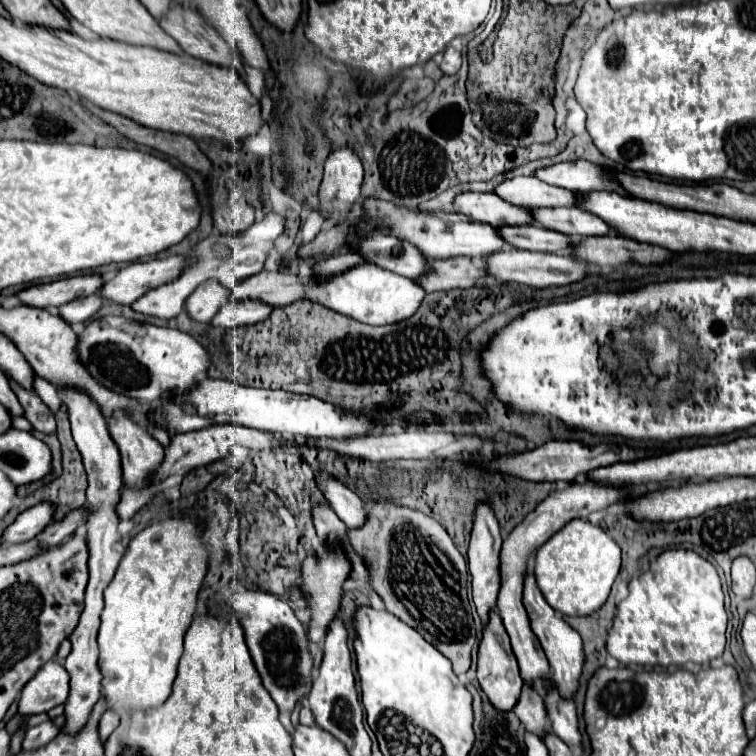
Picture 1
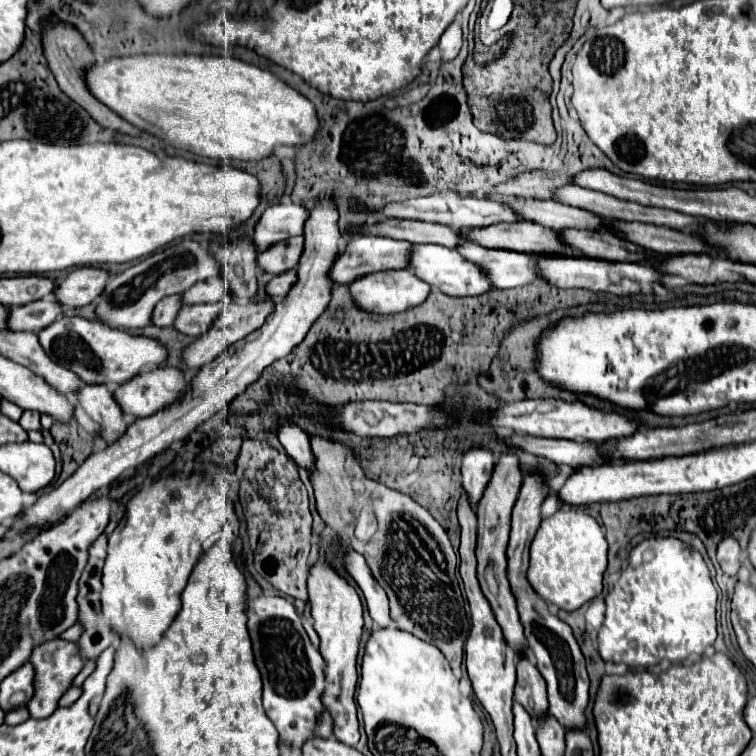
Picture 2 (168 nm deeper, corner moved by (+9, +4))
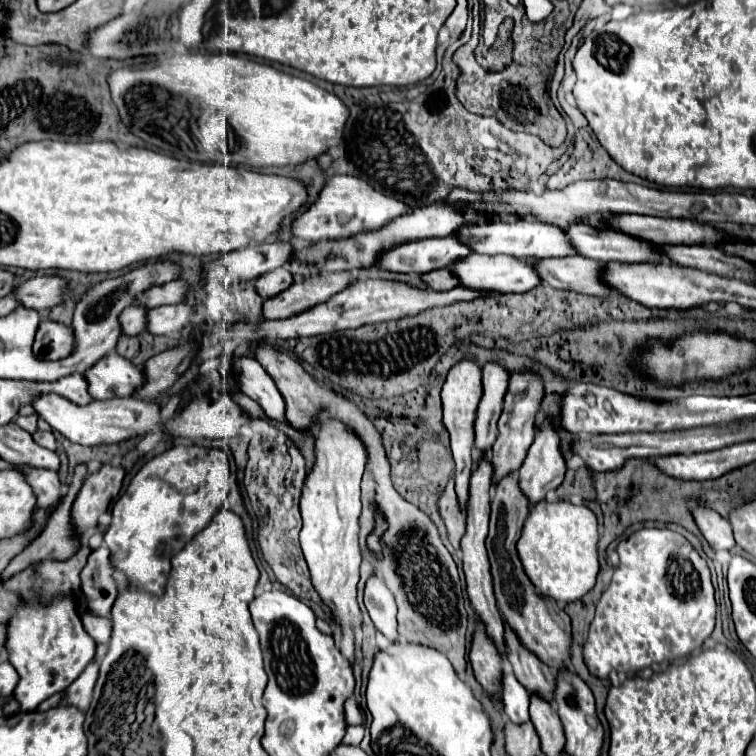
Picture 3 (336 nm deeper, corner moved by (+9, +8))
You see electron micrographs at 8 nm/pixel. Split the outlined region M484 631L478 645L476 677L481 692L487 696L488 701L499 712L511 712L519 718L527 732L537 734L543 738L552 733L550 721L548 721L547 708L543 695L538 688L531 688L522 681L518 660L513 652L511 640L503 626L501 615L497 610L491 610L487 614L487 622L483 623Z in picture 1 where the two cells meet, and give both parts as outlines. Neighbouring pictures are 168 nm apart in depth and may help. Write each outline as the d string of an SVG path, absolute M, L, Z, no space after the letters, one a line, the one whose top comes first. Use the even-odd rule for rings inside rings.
M491 610L487 614L487 622L483 624L484 631L478 645L478 656L475 658L478 665L476 677L481 692L487 696L488 701L499 712L514 711L525 684L522 681L518 660L513 652L510 637L497 610Z
M524 685L521 698L518 699L513 713L519 718L527 732L537 734L538 737L544 739L547 734L552 733L552 727L548 721L547 708L543 697L538 688Z

